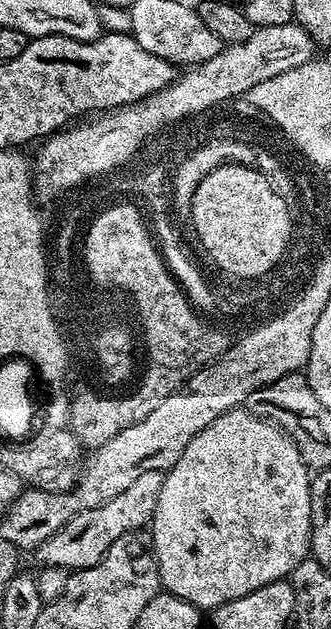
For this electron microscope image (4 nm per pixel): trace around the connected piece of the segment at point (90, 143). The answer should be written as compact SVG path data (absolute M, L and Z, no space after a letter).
M292 22L287 25L267 26L266 28L254 27L251 38L247 42L239 42L222 47L215 58L207 62L190 67L176 77L173 83L161 88L155 95L146 96L144 101L132 106L126 106L120 110L110 111L108 114L98 115L96 118L86 119L76 126L66 127L60 132L53 133L44 141L45 144L31 160L33 170L33 186L38 197L57 196L68 193L73 181L80 182L81 176L88 175L100 177L108 173L108 166L124 160L133 152L134 148L145 148L157 136L156 132L164 130L168 124L177 124L188 116L200 117L210 110L216 109L216 104L229 100L232 96L244 97L251 90L251 86L259 86L259 82L267 82L267 78L275 78L292 68L298 68L309 63L315 56L315 45L307 30L303 30L300 24Z

